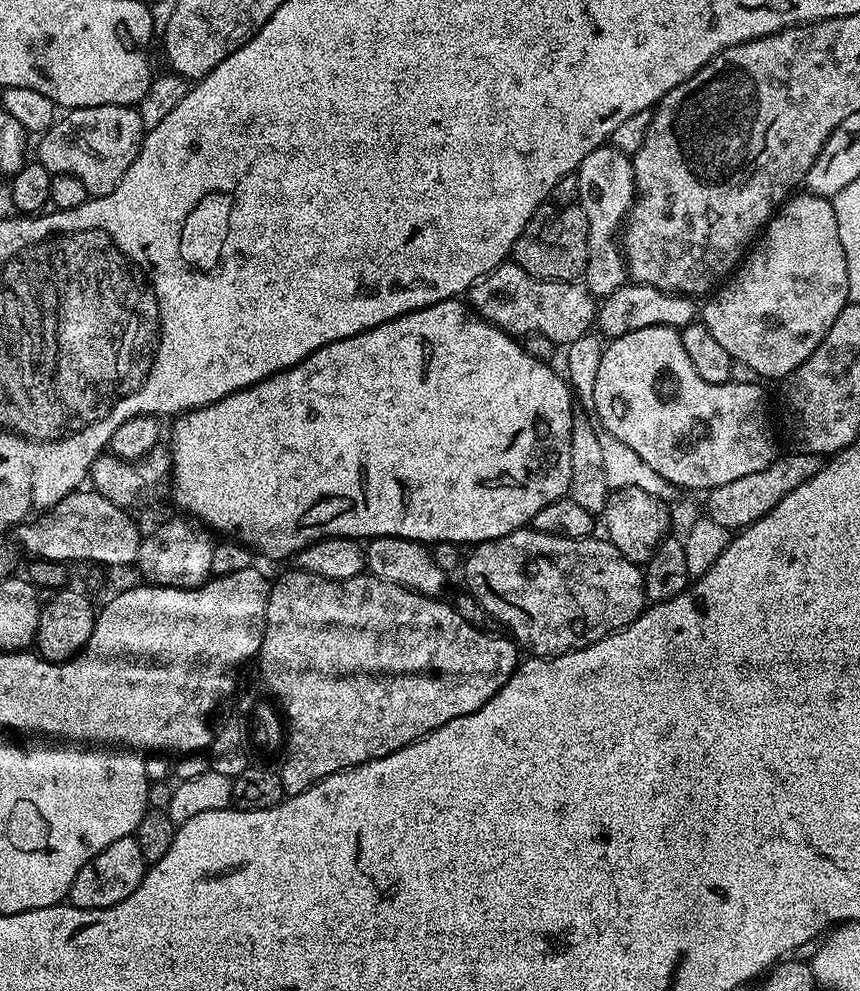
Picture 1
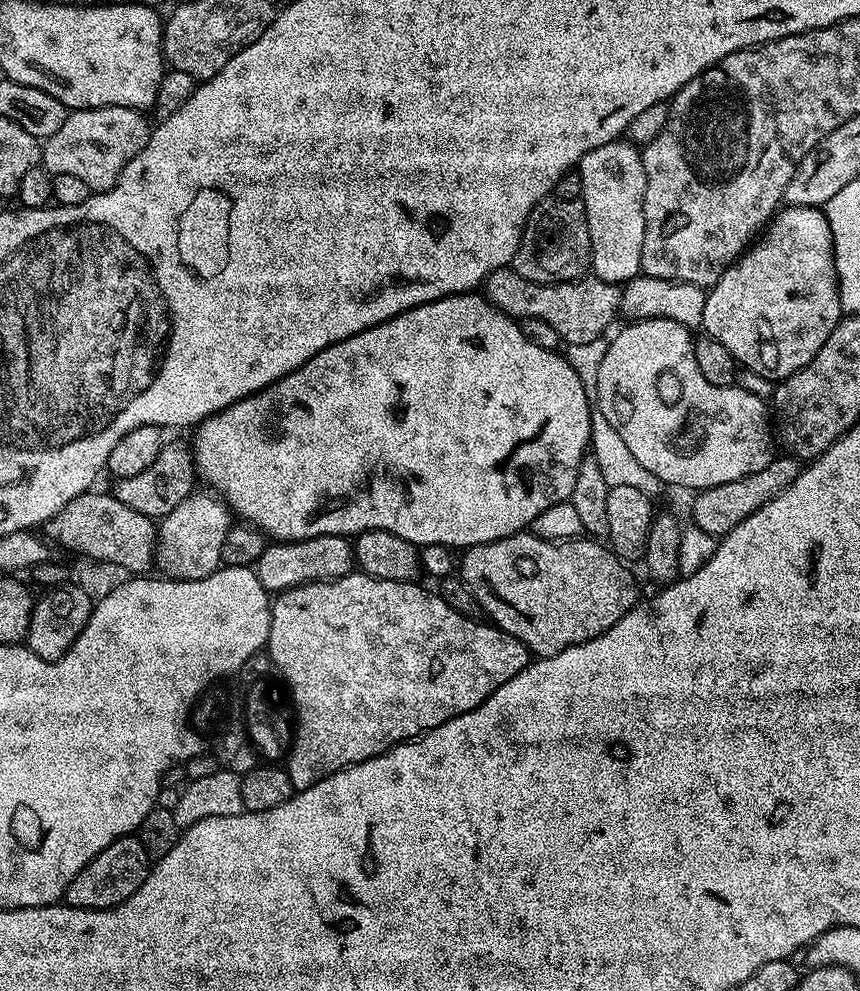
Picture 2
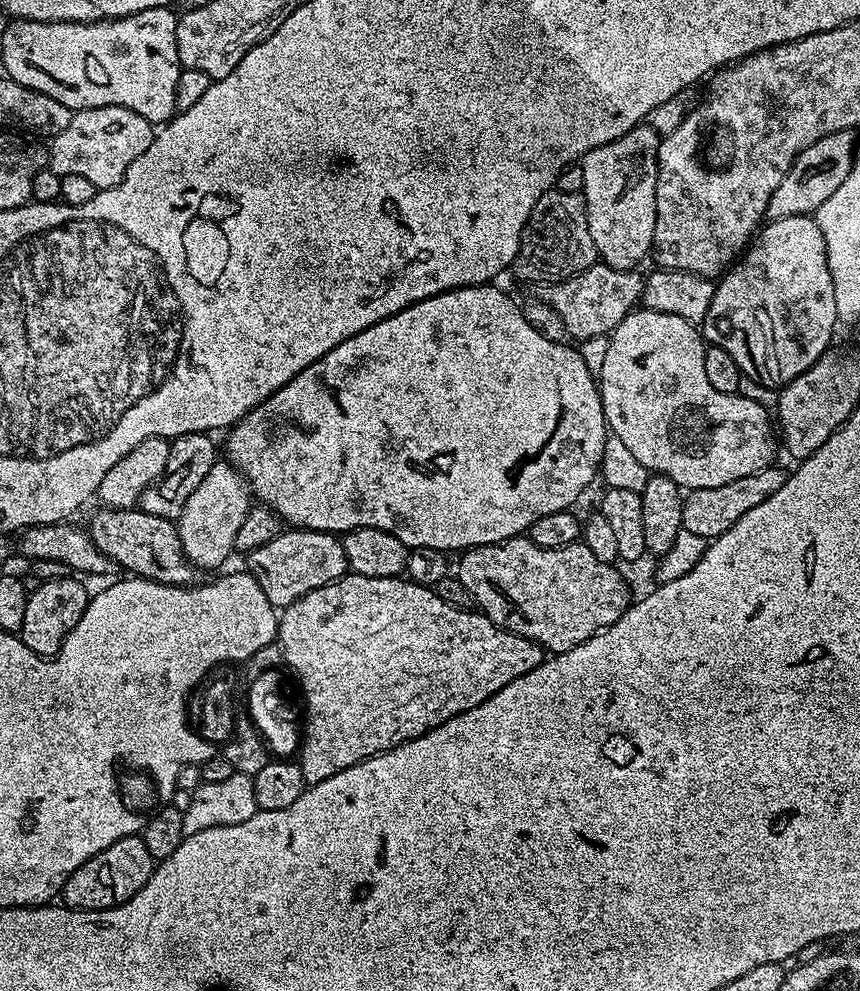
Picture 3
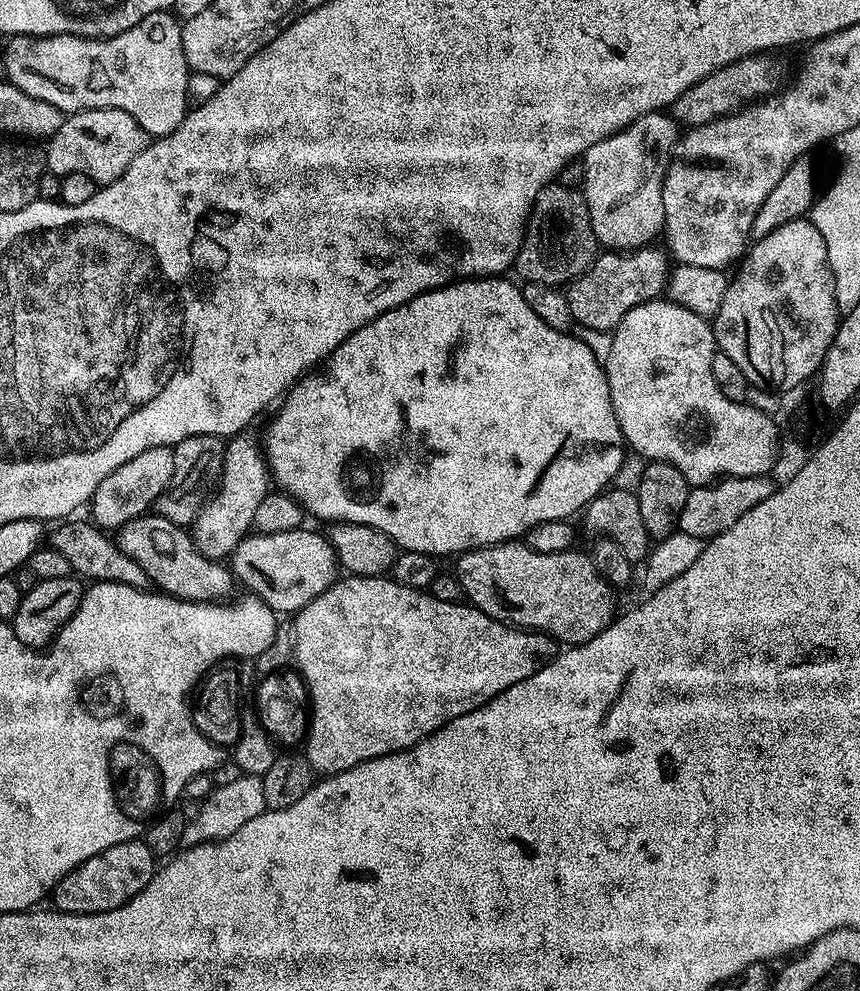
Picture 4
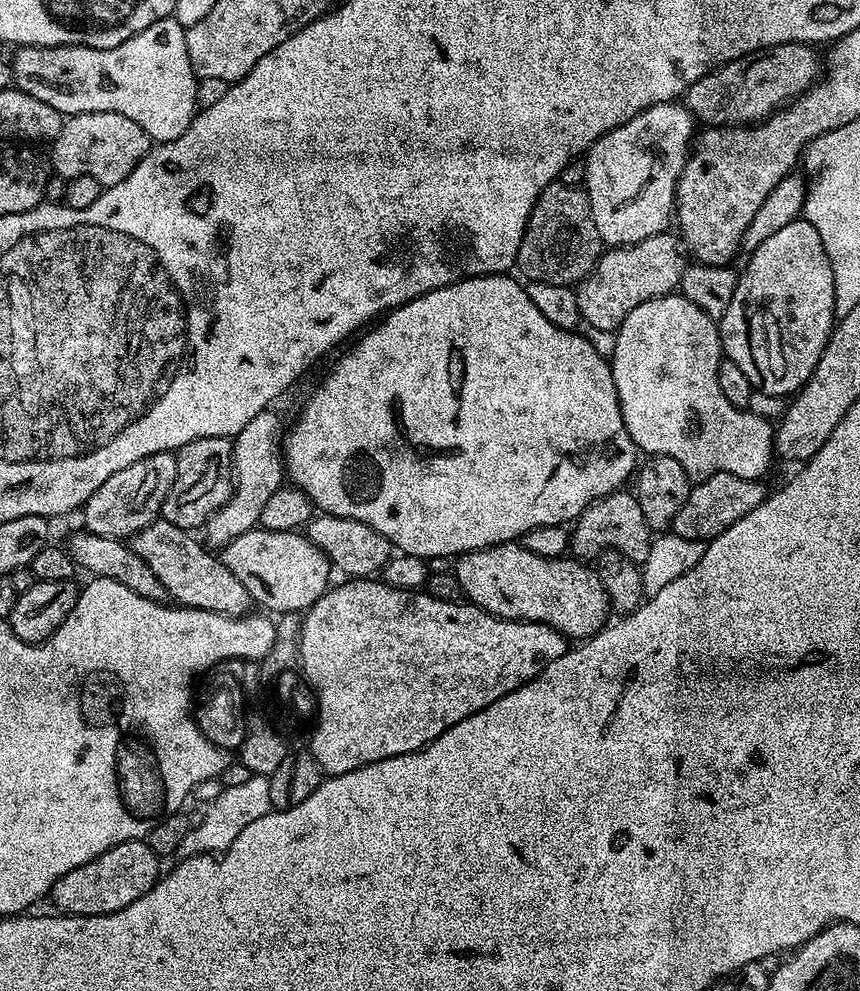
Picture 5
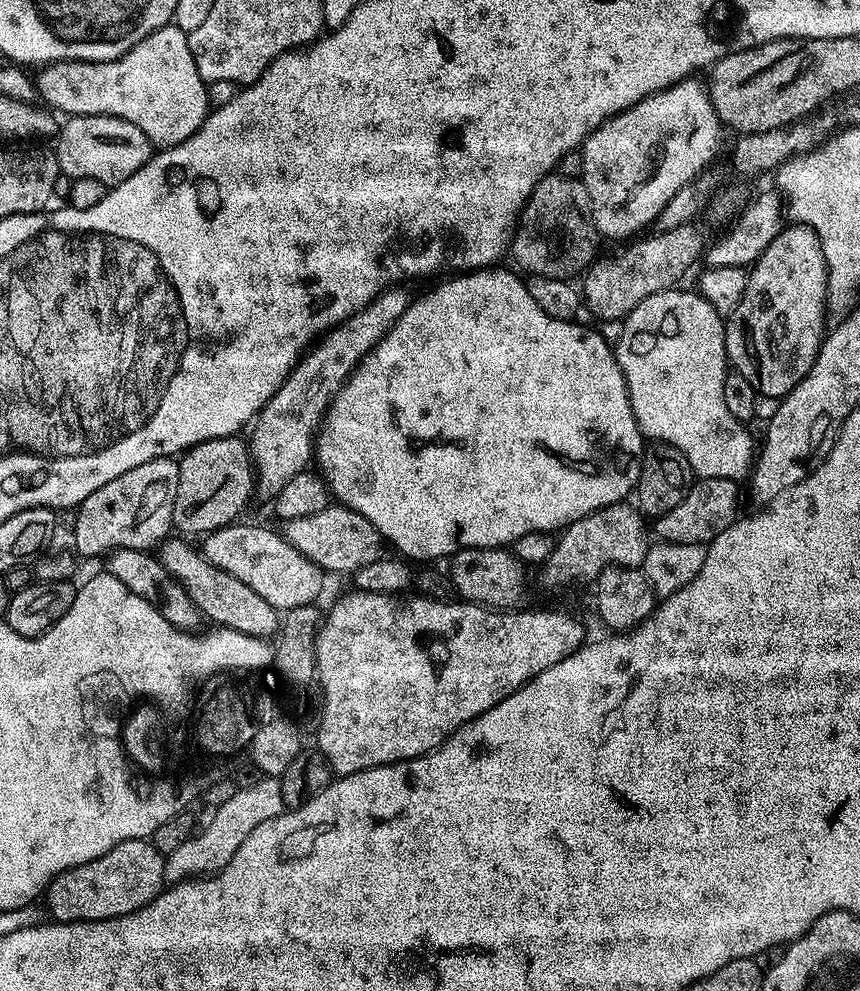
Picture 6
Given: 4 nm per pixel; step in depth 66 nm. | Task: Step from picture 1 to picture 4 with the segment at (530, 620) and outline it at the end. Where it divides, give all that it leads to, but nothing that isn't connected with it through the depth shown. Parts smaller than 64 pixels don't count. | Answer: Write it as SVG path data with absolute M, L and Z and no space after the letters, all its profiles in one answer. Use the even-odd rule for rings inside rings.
M505 542L471 548L469 552L459 553L457 560L460 561L456 564L454 575L472 607L481 608L490 618L511 624L514 628L543 632L564 646L579 646L594 638L612 623L617 611L616 600L612 597L613 585L596 569L587 551L538 554L538 550L530 550L527 543Z

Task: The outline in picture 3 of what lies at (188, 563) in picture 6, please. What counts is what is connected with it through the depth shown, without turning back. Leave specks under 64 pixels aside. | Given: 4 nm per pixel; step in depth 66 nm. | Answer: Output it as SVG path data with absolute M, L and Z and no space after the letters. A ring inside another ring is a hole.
M139 506L134 508L101 507L99 511L100 513L93 518L92 525L90 525L92 541L94 546L98 546L98 550L102 550L102 554L106 554L111 558L113 565L120 567L121 564L128 571L125 573L141 580L153 580L159 584L188 586L197 579L198 569L186 558L173 521L158 518L154 514L146 514Z

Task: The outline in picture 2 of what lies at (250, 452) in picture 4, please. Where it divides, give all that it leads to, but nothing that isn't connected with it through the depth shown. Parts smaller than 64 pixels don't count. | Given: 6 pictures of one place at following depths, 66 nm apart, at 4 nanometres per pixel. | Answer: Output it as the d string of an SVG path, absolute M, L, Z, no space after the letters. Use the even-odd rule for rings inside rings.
M194 490L170 514L159 521L156 529L155 567L161 568L165 577L174 580L197 580L214 574L222 564L222 542L234 520L223 500L211 491Z

